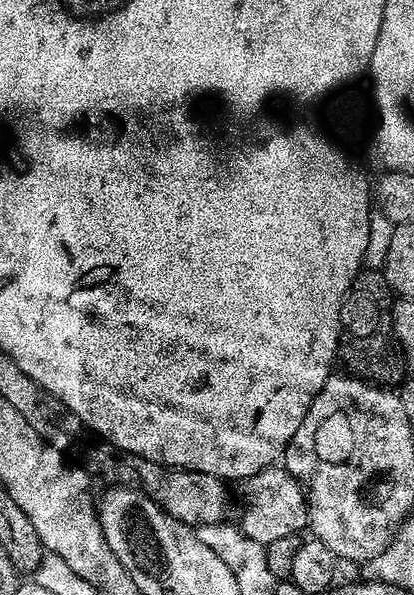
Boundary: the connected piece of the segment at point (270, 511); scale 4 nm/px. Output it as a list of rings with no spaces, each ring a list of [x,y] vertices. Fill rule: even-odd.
[[[272,466],[247,477],[243,488],[243,513],[237,527],[248,538],[263,545],[277,542],[277,538],[299,536],[308,527],[307,497],[303,485],[282,466]]]

